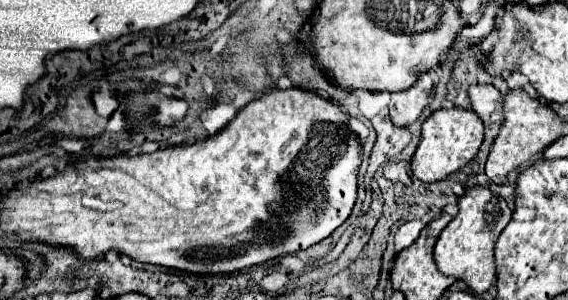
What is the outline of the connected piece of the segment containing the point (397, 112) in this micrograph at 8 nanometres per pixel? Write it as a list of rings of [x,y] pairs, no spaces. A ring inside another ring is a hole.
[[[421,73],[415,85],[405,91],[393,93],[389,103],[389,115],[393,125],[407,127],[409,123],[413,123],[421,115],[423,107],[433,99],[433,89],[435,83],[431,81],[431,77],[427,73]]]

